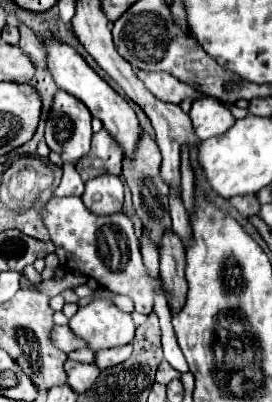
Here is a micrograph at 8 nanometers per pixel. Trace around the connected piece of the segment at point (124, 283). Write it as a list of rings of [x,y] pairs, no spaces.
[[[67,196],[53,198],[45,206],[43,222],[51,234],[51,242],[57,248],[55,252],[63,270],[77,270],[95,278],[99,286],[115,294],[129,296],[135,302],[135,310],[141,314],[153,312],[153,298],[159,290],[167,296],[161,278],[149,276],[139,252],[139,240],[135,236],[133,222],[123,212],[97,216],[85,208],[79,196]]]

